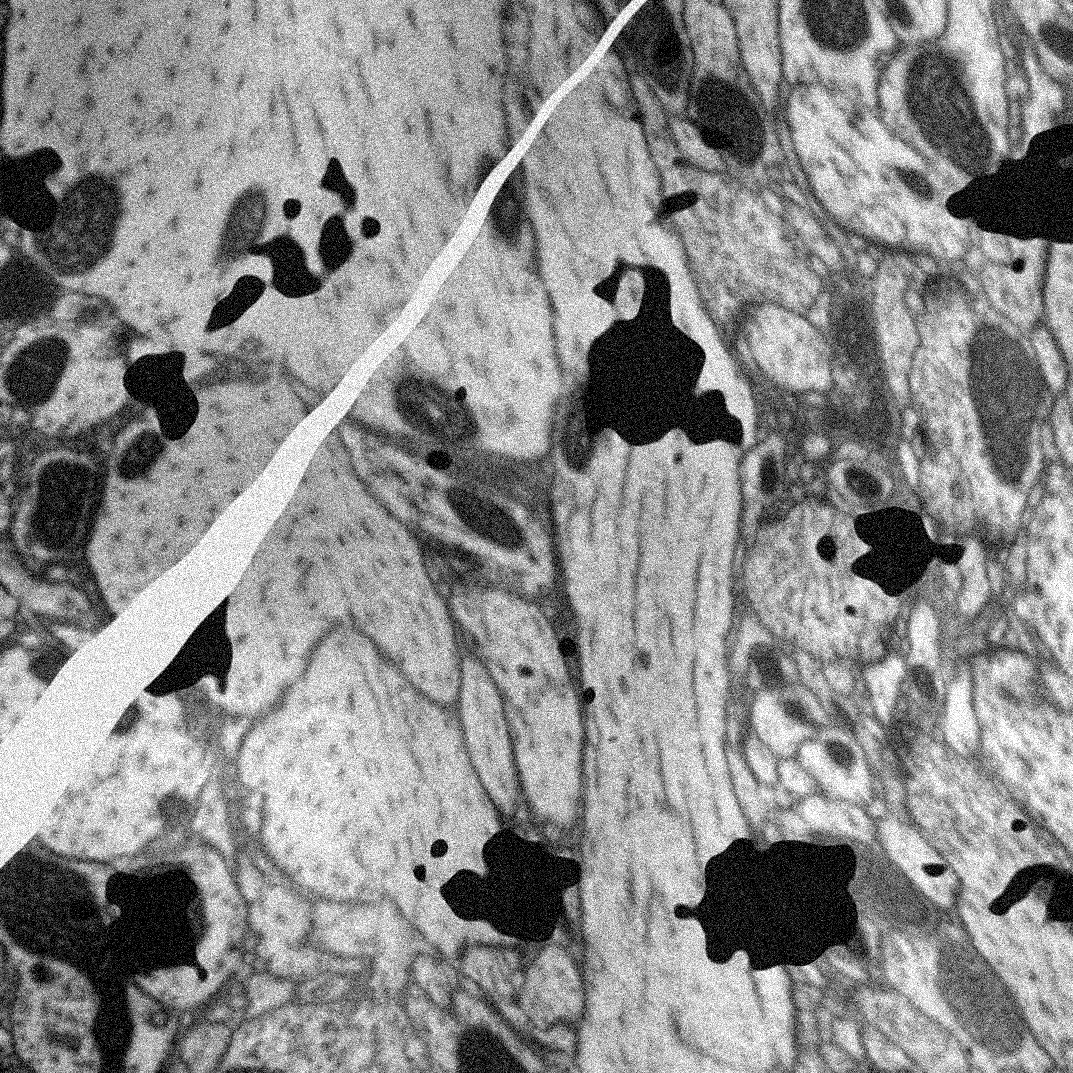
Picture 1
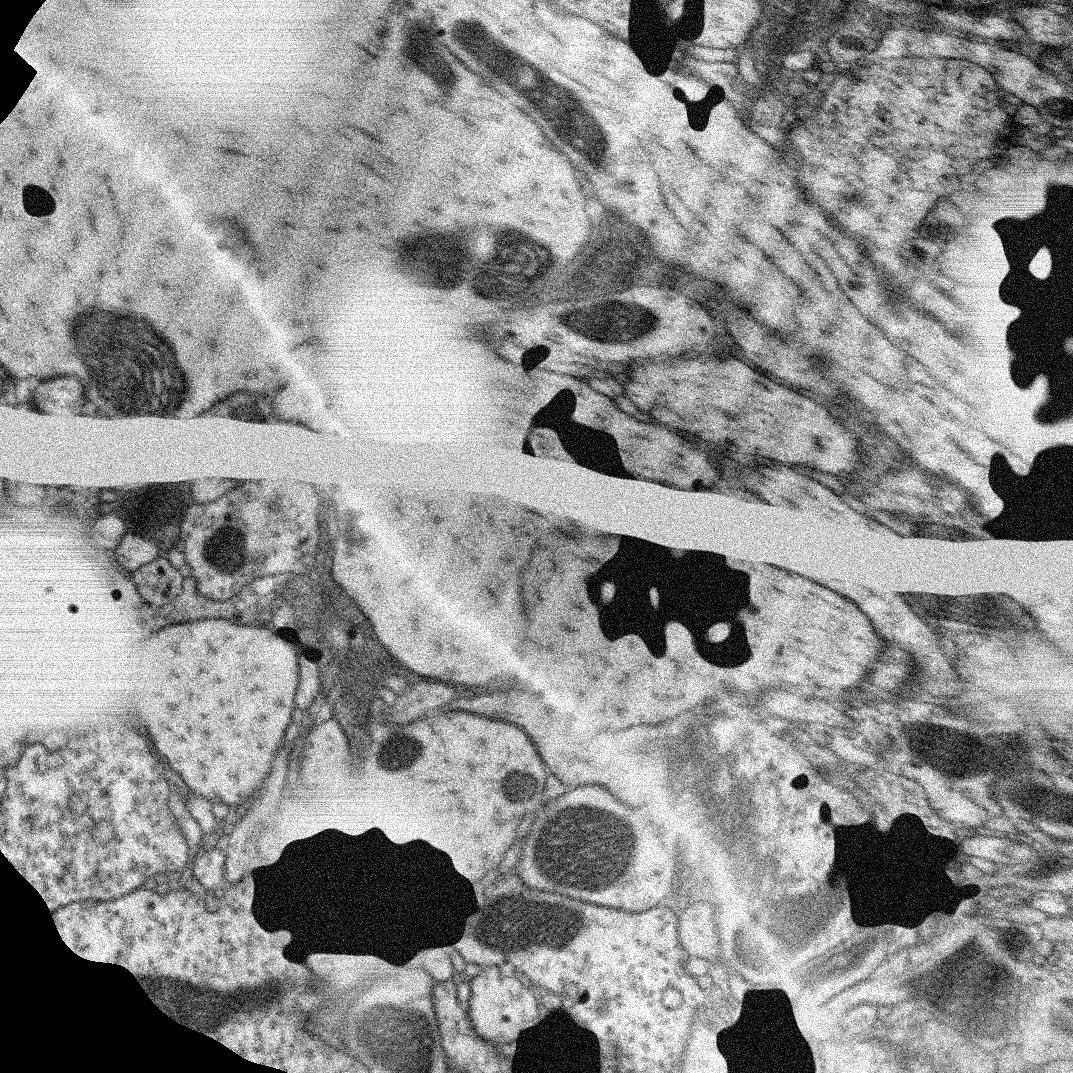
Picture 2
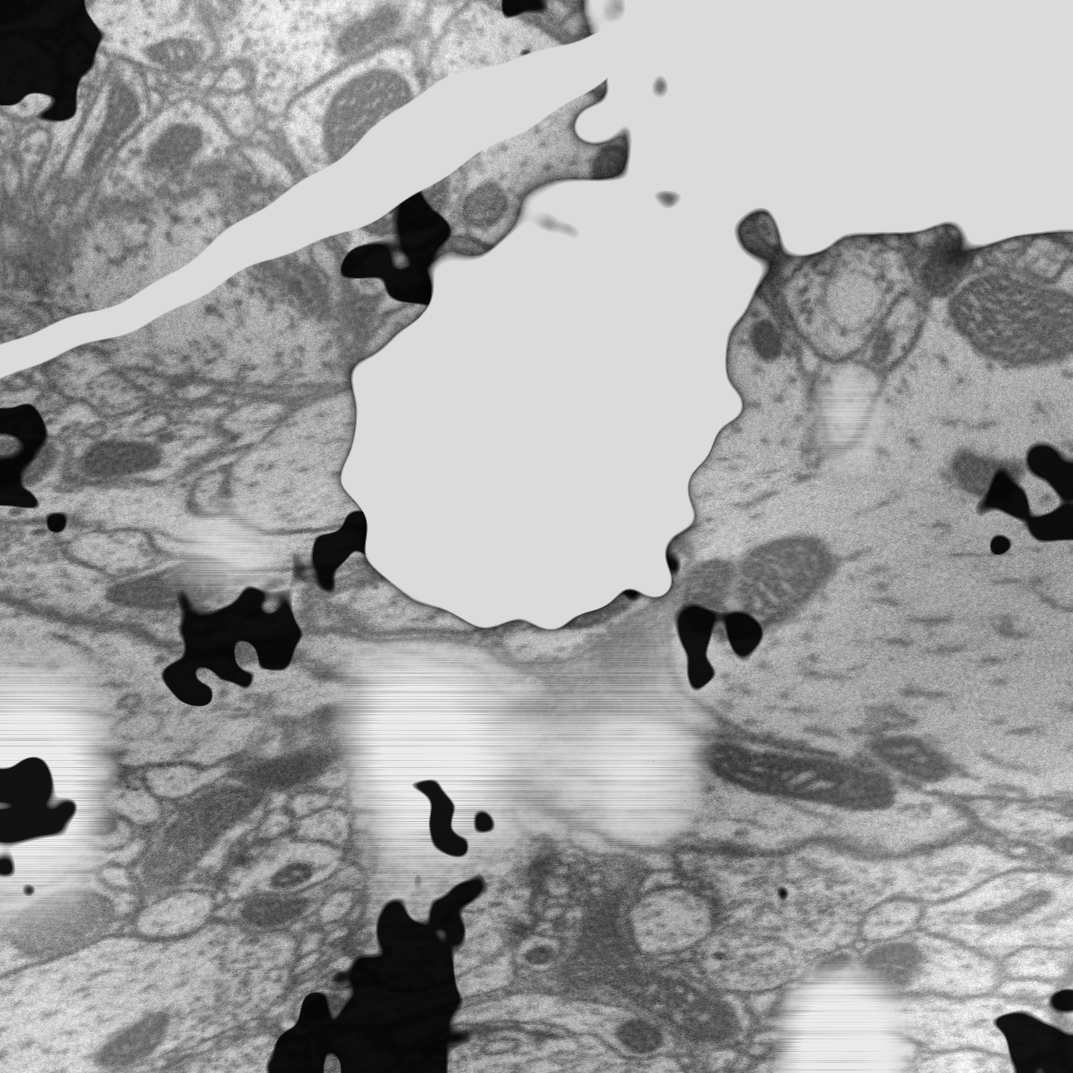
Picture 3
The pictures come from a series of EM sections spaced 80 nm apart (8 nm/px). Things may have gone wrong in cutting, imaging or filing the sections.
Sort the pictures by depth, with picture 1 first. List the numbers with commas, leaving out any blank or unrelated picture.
1, 2, 3

